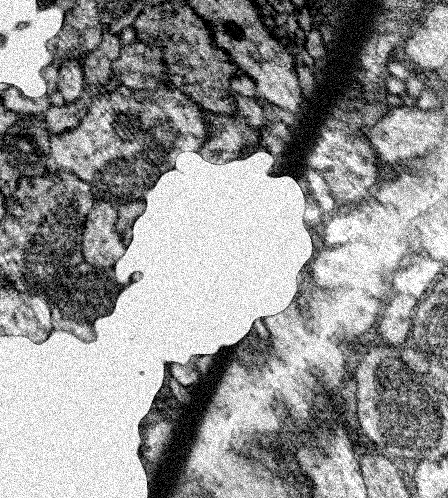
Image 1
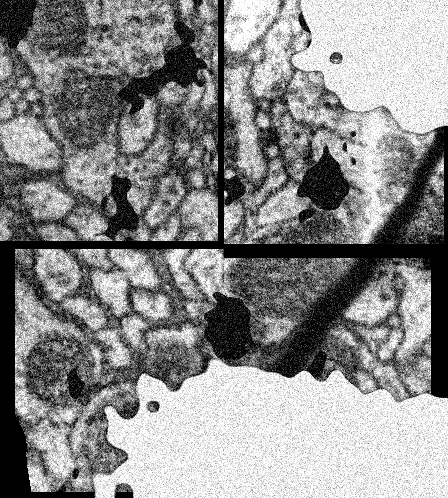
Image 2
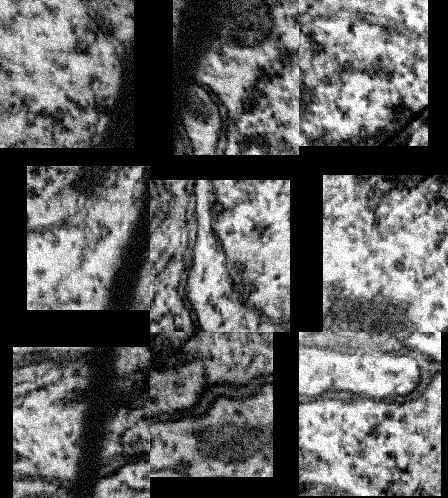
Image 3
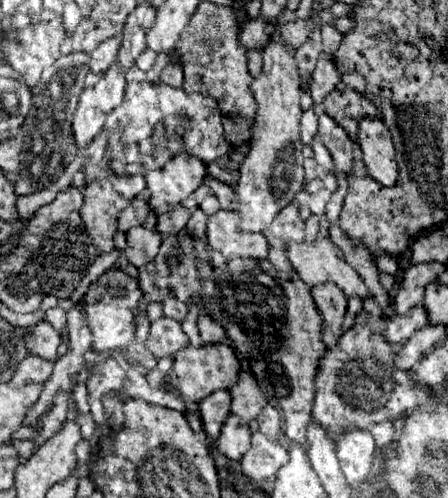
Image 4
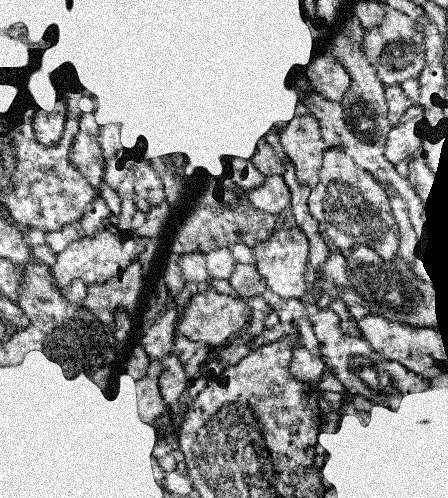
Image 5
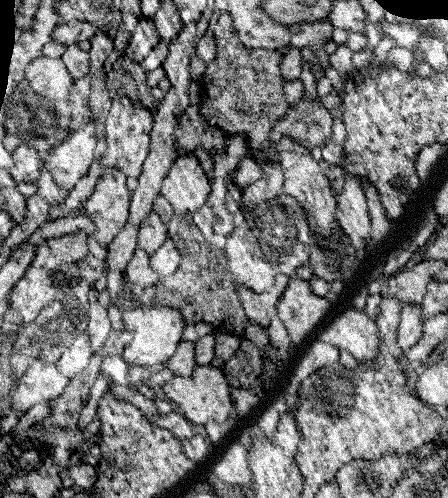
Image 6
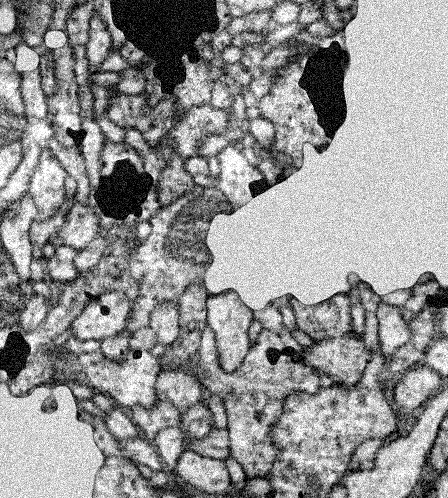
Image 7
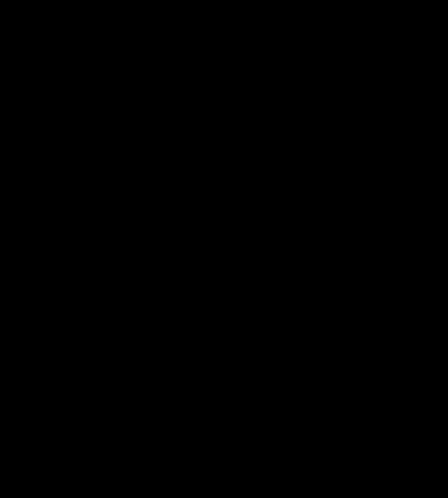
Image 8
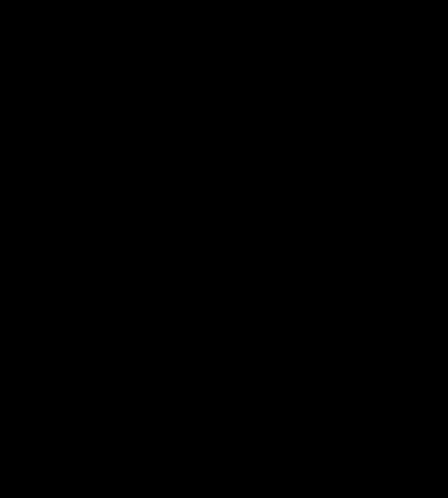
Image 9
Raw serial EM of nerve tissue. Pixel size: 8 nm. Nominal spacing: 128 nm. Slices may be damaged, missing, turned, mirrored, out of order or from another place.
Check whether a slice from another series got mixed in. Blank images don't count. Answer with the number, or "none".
3

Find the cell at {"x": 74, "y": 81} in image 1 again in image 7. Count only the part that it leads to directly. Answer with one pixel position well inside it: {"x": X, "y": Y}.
{"x": 79, "y": 20}

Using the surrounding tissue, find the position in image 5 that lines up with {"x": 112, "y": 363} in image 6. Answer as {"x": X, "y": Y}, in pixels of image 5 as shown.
{"x": 309, "y": 292}

